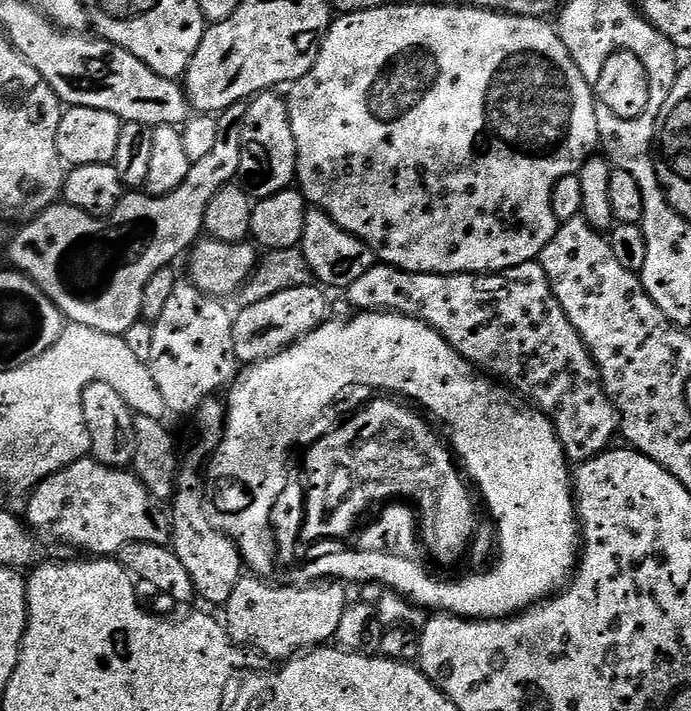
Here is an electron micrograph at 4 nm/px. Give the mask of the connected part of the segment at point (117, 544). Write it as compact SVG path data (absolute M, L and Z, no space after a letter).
M85 458L58 470L33 488L28 500L26 523L41 541L61 540L64 544L73 544L81 548L81 553L96 558L112 558L120 553L122 546L130 542L150 542L167 545L172 539L170 516L146 490L146 486L136 477L135 471L128 468L111 468L102 462Z

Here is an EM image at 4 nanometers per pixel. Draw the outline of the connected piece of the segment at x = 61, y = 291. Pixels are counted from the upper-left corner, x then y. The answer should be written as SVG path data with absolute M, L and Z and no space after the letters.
M235 104L219 117L224 130L218 134L214 150L193 164L178 190L165 196L129 191L104 219L63 202L51 204L41 216L32 217L8 248L15 271L29 276L71 323L123 336L140 319L146 282L158 270L175 265L175 260L201 239L210 198L237 179L242 138L239 131L228 132L228 128L239 125L244 110L244 104Z

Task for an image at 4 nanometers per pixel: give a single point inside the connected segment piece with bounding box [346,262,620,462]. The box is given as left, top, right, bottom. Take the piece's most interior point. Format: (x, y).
(511, 322)

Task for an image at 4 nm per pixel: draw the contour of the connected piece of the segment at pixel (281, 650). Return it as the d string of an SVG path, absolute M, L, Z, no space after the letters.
M251 574L241 575L238 586L234 586L234 594L230 594L228 603L223 605L223 623L233 644L241 649L253 648L260 656L268 660L287 662L313 648L327 645L338 630L338 622L347 610L350 597L349 589L340 582L309 582L303 586L281 586Z

